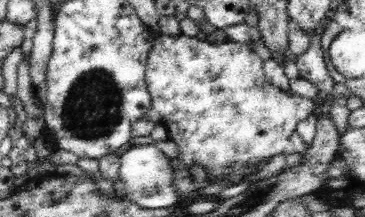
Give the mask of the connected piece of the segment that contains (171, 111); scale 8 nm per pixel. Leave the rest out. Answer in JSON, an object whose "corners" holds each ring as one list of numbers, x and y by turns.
{"corners":[[159,34,148,55,145,81,151,96,152,109,162,115,170,139,182,149,180,161,184,167,192,163,204,165,210,179,228,179,230,185,244,181,244,173,258,163,268,163,276,154,289,149,290,137,300,123,311,117,318,102,284,94,271,85,263,71,265,61,249,44,223,41,212,42,196,36]]}

